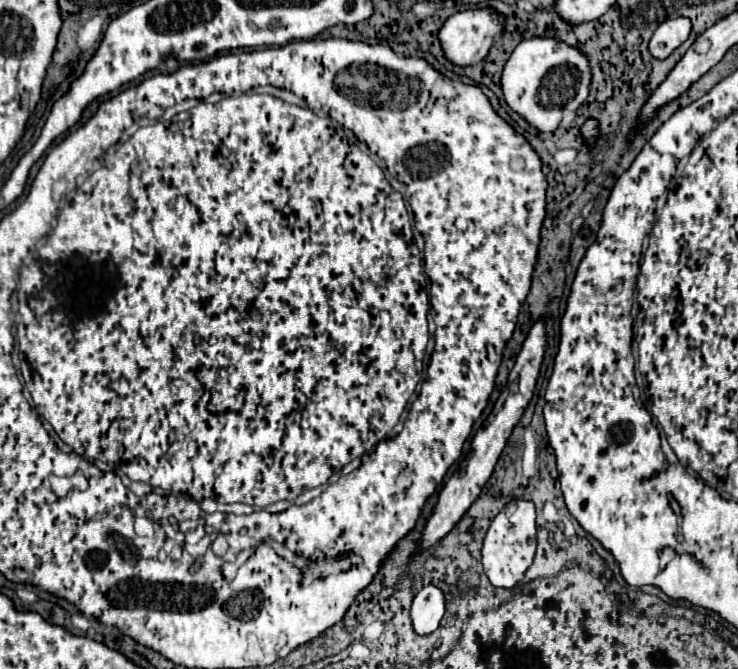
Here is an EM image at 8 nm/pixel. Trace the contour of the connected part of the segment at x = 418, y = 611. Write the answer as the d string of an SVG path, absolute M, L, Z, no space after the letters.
M426 584L412 600L410 618L418 634L430 634L440 626L444 616L444 594L438 586Z

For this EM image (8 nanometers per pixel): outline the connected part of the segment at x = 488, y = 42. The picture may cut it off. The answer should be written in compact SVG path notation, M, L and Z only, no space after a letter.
M484 6L484 8L474 8L474 10L464 10L458 12L454 16L450 16L444 26L438 32L440 44L444 48L444 54L450 62L458 64L458 66L468 66L468 64L478 64L486 58L486 54L490 52L492 44L496 38L502 36L506 28L506 16L500 14L498 10Z

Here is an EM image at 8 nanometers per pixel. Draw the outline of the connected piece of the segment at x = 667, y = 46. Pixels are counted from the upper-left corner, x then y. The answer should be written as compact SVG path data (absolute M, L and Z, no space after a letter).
M684 16L674 18L674 20L664 20L656 28L656 32L650 40L650 54L654 58L670 56L688 38L690 30L692 30L692 22Z

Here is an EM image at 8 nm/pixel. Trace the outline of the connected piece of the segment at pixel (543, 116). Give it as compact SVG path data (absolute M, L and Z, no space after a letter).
M526 38L508 58L502 72L502 92L508 106L524 116L540 132L552 132L558 128L564 112L576 110L586 102L590 92L592 70L588 58L578 48L552 38Z

